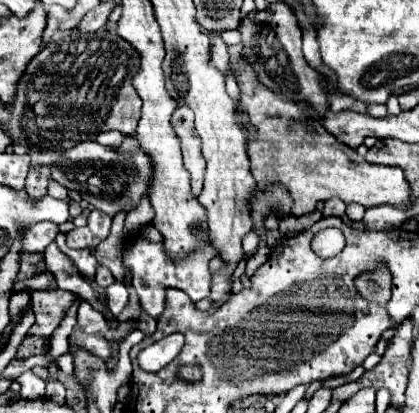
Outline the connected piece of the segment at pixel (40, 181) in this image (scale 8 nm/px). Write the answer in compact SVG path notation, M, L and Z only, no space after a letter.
M40 164L40 166L30 166L28 178L26 178L26 192L34 198L40 198L46 194L46 186L50 182L50 170L52 164Z

